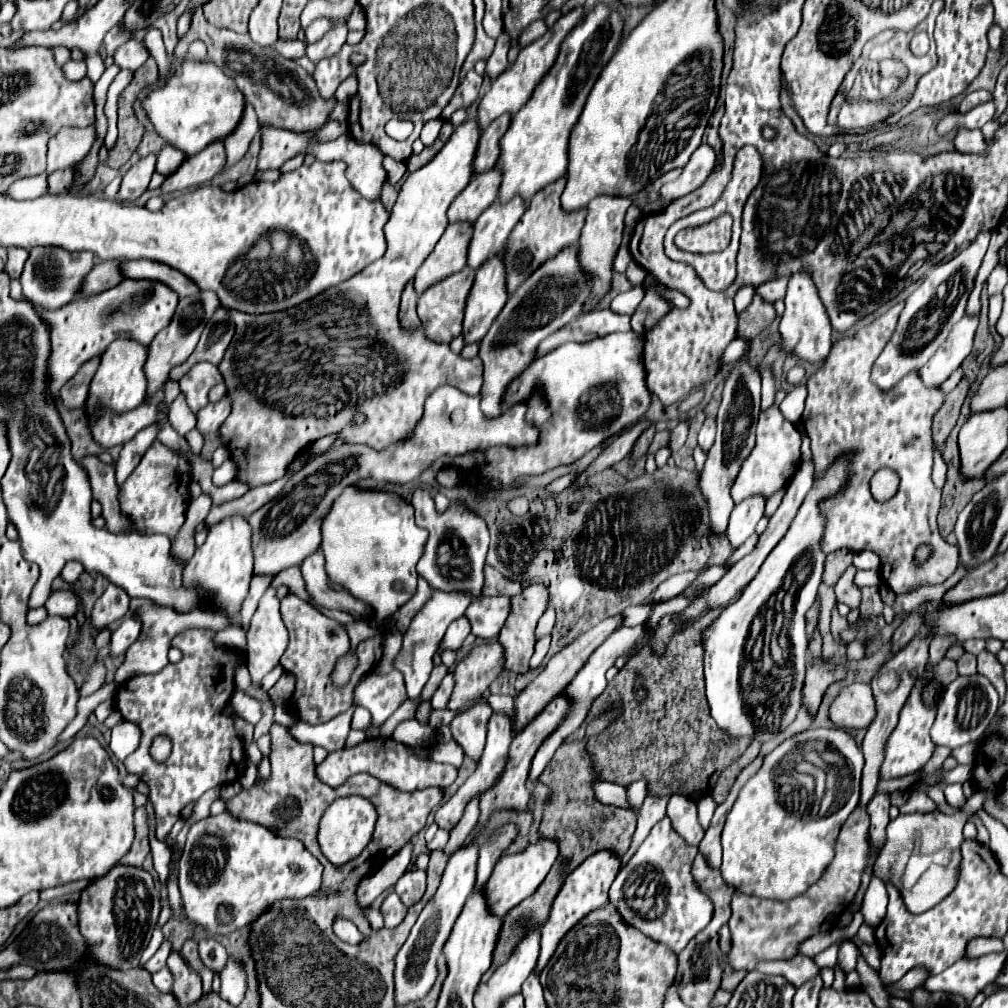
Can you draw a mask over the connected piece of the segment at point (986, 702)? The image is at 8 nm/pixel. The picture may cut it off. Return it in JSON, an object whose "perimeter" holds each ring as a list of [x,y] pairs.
{"perimeter":[[[976,673],[972,677],[954,679],[948,687],[944,687],[942,697],[938,701],[938,715],[930,729],[934,745],[956,749],[966,743],[978,741],[980,735],[986,731],[988,723],[992,721],[992,717],[996,715],[996,711],[998,711],[998,693],[992,687],[992,683],[984,679],[984,675]]]}

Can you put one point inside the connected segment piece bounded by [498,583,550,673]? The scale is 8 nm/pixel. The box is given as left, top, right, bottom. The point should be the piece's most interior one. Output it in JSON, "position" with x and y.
{"position":[517,637]}

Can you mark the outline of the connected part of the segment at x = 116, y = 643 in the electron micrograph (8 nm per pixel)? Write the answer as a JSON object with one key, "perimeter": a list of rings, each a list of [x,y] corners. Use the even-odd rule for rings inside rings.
{"perimeter":[[[124,619],[122,625],[112,633],[112,657],[124,655],[126,649],[136,641],[140,635],[140,621],[138,619]]]}

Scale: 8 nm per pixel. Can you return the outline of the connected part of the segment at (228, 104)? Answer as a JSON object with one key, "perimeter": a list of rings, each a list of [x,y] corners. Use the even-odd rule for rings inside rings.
{"perimeter":[[[186,61],[182,71],[168,79],[166,85],[154,89],[144,99],[144,109],[156,129],[156,133],[172,147],[186,155],[196,155],[216,141],[224,141],[240,123],[246,99],[238,91],[236,83],[222,75],[222,71],[206,61]]]}

